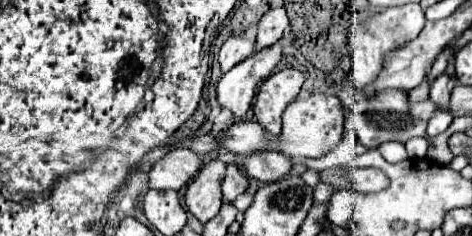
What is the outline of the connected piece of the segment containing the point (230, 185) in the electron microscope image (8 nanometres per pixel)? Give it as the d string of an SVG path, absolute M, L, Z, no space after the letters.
M228 165L226 177L222 181L222 193L224 193L224 201L236 201L236 197L240 193L244 193L248 187L248 177L234 165Z

